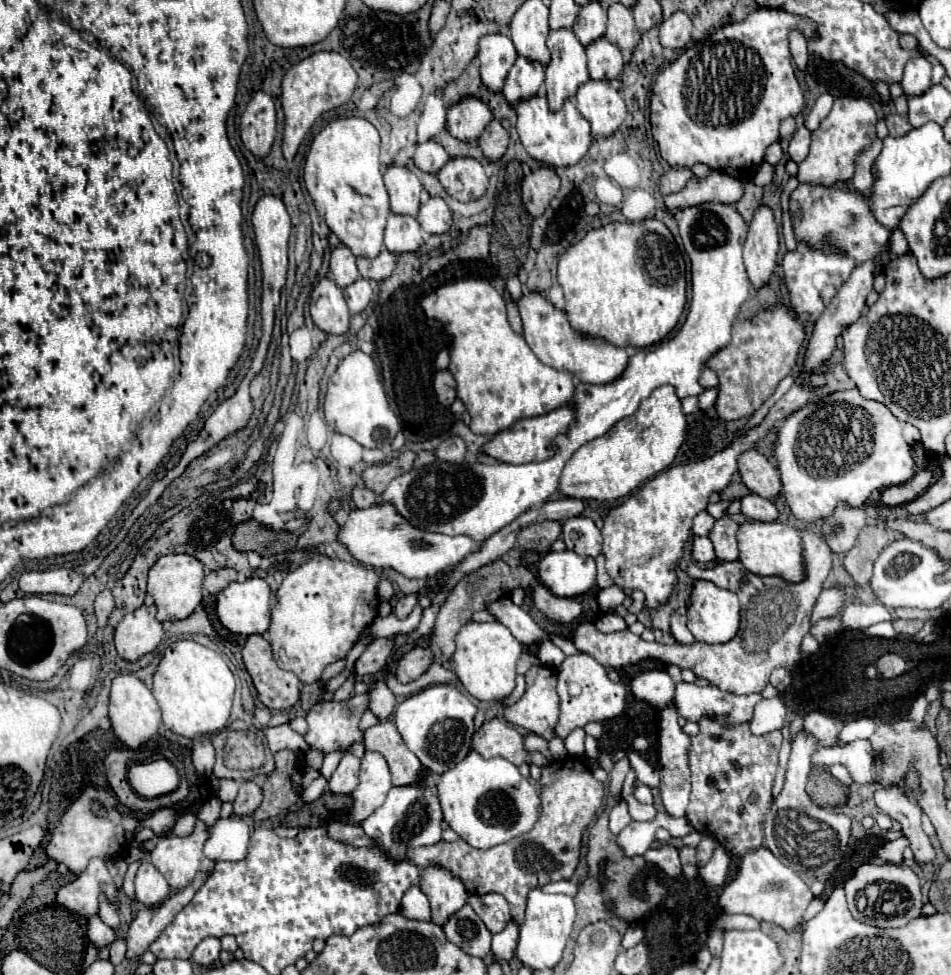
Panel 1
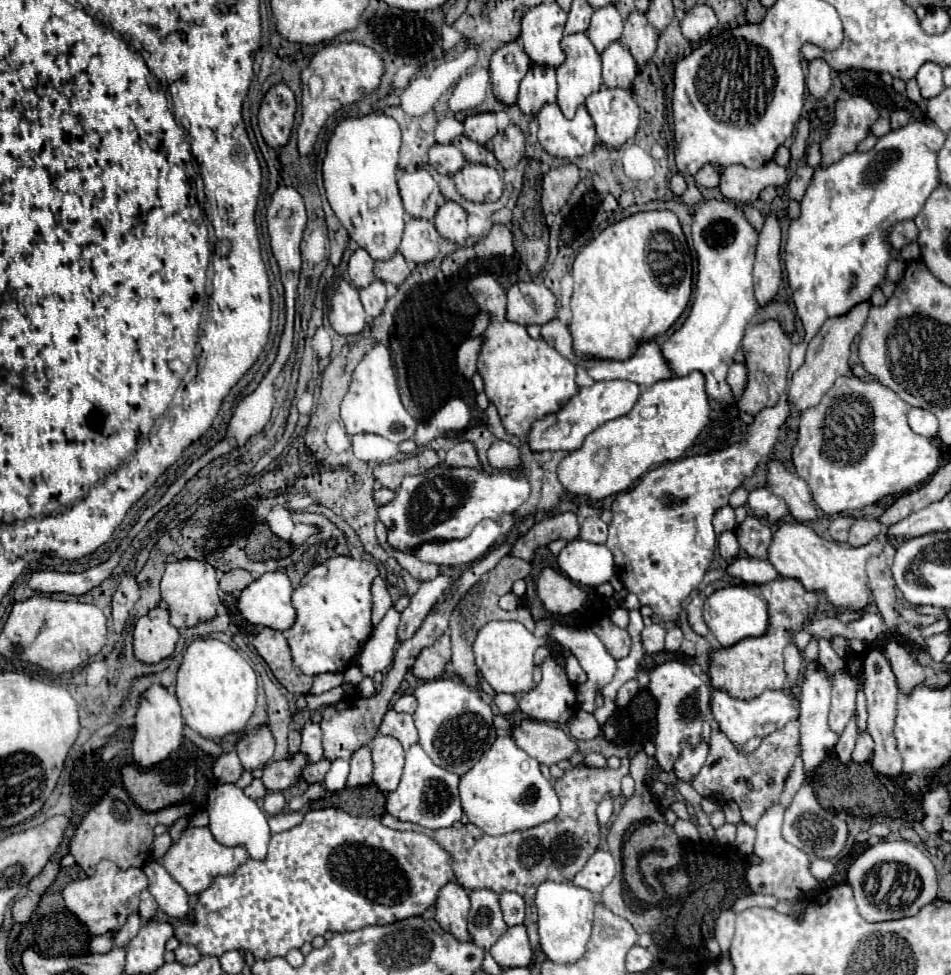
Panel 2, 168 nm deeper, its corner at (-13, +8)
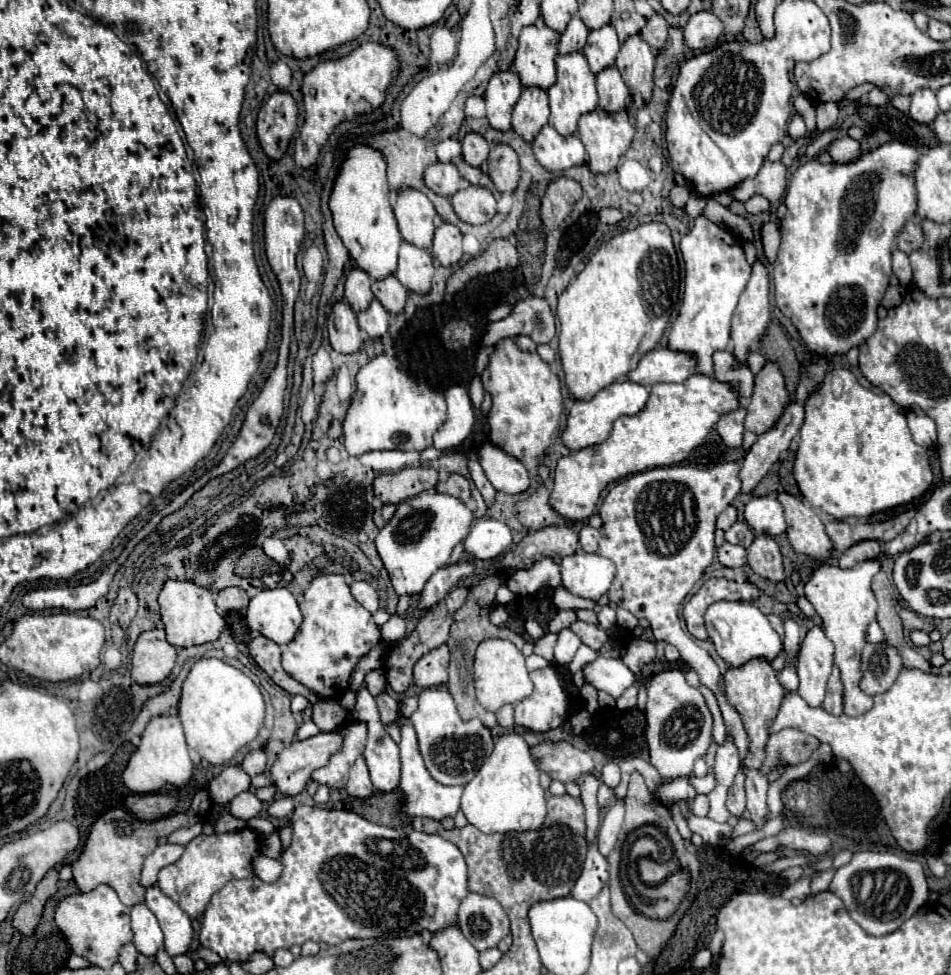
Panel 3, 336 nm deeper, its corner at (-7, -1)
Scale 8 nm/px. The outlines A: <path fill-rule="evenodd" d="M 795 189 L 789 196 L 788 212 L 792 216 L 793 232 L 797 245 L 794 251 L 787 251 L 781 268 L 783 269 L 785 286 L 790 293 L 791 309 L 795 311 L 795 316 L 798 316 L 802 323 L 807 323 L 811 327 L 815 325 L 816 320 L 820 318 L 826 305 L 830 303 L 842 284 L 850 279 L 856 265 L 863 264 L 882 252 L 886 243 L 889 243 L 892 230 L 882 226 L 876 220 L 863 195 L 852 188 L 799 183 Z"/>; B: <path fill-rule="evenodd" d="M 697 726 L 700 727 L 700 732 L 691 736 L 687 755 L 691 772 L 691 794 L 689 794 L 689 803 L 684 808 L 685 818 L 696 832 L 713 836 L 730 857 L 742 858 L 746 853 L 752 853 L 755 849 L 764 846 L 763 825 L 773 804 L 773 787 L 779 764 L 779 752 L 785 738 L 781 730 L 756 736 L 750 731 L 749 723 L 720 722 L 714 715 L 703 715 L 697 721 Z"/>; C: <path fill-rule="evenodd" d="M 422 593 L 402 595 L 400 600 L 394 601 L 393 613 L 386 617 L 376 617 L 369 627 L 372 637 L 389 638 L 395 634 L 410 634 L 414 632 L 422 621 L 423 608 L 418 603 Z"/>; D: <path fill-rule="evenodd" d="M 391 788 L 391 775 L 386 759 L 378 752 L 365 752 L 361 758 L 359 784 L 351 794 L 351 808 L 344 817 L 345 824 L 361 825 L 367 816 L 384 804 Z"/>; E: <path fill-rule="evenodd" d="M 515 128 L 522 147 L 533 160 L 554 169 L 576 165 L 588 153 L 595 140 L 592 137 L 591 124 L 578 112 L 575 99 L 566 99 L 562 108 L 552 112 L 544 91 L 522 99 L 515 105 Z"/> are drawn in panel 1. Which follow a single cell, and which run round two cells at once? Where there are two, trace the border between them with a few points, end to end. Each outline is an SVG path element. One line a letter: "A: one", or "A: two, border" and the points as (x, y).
A: two, border (797, 242), (827, 253), (840, 252), (848, 255), (856, 264)
B: one
C: two, border (419, 603), (403, 619), (392, 613)
D: one
E: one

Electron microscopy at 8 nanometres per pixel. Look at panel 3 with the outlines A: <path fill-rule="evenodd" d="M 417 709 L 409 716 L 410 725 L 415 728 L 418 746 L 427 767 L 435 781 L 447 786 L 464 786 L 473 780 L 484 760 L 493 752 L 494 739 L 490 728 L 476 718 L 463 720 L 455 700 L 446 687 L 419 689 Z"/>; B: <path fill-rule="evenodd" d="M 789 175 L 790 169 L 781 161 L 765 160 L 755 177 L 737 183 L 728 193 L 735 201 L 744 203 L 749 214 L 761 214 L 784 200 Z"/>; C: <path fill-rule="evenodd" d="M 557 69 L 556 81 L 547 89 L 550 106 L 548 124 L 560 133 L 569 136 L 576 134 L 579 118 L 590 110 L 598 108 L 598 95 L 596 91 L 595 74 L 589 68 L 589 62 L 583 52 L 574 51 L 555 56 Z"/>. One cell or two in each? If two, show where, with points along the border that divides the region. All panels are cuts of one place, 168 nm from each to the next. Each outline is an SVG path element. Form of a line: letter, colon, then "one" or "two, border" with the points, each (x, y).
A: one
B: two, border (745, 203), (751, 196), (761, 194), (771, 204)
C: one

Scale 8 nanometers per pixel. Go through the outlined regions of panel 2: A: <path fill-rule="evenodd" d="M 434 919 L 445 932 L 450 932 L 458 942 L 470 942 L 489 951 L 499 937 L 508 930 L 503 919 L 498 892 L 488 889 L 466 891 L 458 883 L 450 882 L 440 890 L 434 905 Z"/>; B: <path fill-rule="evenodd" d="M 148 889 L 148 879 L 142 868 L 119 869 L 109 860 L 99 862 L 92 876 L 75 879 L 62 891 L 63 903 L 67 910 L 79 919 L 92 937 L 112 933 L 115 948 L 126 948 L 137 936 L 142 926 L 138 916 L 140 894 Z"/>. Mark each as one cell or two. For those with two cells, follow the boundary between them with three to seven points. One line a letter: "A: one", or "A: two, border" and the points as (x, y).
A: two, border (469, 892), (467, 928), (472, 942)
B: two, border (137, 913), (132, 913), (118, 932), (113, 935)

